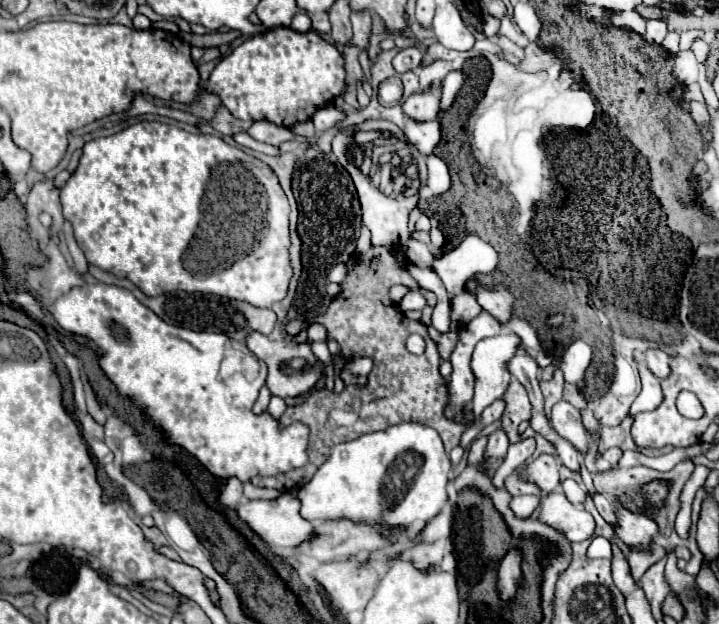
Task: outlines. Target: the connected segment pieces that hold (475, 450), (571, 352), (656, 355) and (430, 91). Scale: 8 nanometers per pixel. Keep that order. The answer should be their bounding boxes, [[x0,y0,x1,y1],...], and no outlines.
[[468,435,488,463],[560,339,592,383],[646,349,670,379],[404,85,442,121]]

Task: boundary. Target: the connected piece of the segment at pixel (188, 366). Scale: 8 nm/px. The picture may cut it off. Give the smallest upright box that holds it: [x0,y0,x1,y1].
[50,283,308,481]

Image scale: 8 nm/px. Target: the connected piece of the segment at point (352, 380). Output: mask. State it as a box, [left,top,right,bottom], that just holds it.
[340,357,372,385]

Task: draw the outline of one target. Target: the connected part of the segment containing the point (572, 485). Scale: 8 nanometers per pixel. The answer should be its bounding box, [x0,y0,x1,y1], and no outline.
[562,479,588,505]

